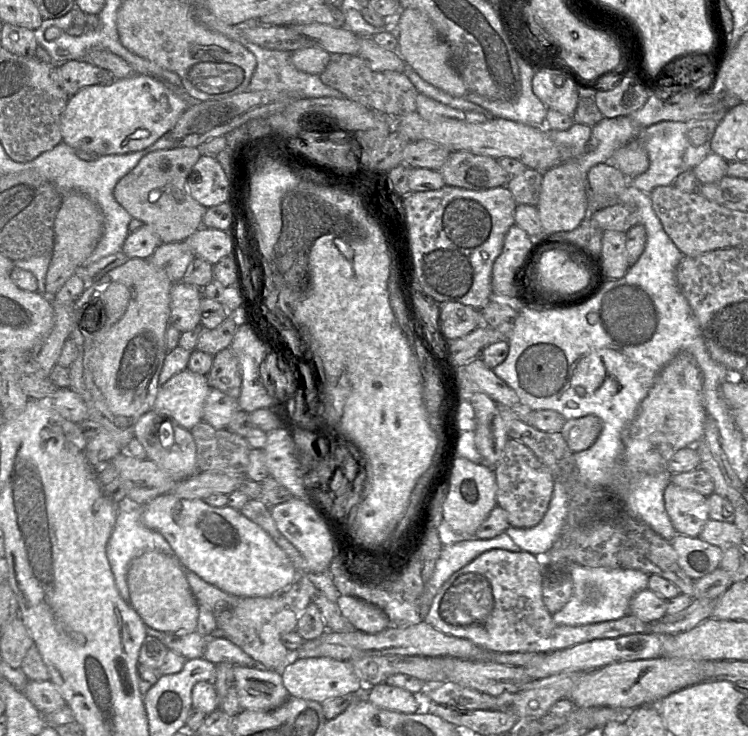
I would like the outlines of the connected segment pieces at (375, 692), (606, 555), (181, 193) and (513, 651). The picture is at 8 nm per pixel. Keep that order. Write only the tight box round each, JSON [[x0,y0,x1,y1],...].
[[369,683,424,714],[500,406,694,598],[114,147,207,244],[425,549,650,667]]

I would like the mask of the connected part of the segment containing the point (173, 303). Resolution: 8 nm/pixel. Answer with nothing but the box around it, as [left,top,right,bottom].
[169,281,202,333]

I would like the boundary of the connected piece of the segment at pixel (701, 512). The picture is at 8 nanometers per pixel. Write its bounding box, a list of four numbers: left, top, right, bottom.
[664,482,710,537]

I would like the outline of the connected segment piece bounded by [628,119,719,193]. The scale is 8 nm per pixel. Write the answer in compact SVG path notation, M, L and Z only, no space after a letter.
M715 120L687 122L663 121L640 130L635 135L648 153L650 165L646 172L635 179L628 178L628 185L651 193L656 187L669 186L683 172L694 169L711 151L711 141L718 126Z

